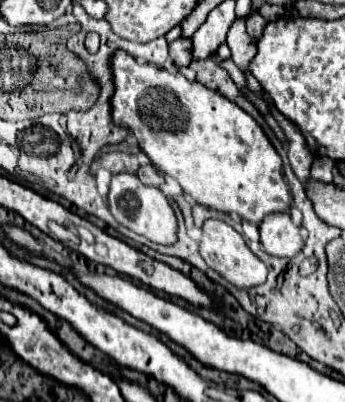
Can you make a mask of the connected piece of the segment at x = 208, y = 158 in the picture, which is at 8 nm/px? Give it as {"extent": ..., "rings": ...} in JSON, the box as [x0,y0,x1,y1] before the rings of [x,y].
{"extent":[111,51,293,223],"rings":[[[125,51],[115,53],[111,59],[111,69],[115,79],[115,95],[111,99],[113,119],[133,131],[139,147],[151,163],[159,167],[161,173],[173,177],[183,187],[183,193],[191,195],[203,207],[223,213],[237,213],[249,223],[261,223],[265,215],[275,211],[289,211],[293,199],[283,177],[281,157],[259,123],[241,107],[225,99],[221,93],[207,89],[199,81],[187,81],[179,71],[169,73],[155,65],[137,63]]]}

